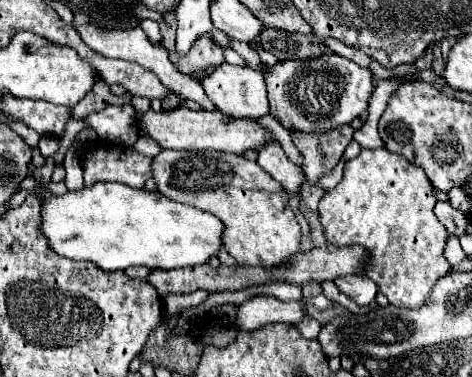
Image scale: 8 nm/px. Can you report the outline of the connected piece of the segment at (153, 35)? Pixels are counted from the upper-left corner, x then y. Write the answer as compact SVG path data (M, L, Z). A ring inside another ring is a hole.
M142 20L140 22L140 28L146 32L146 36L148 36L148 40L152 44L160 44L162 42L162 34L160 34L158 22L154 22L154 20Z

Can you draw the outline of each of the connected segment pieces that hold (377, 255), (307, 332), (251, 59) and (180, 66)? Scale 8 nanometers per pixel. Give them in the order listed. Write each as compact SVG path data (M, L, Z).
M364 148L354 160L346 162L342 182L324 194L318 212L328 242L332 242L334 246L360 244L370 252L370 264L364 276L372 278L378 284L380 292L390 300L390 304L418 308L426 302L434 282L450 270L450 264L444 258L448 232L438 222L434 204L436 198L432 192L432 184L430 180L426 180L422 168L410 164L404 156L388 152L386 148Z
M304 316L298 324L294 324L298 328L298 332L304 336L304 338L316 338L318 332L320 332L320 322L310 318L310 316Z
M228 38L228 42L230 42L230 46L246 60L248 66L252 66L252 68L262 68L262 70L268 68L268 66L260 60L258 52L256 52L254 48L250 48L250 44L244 44L244 42L240 42L240 40L230 40L230 38Z
M206 34L196 40L196 44L192 46L192 50L186 56L174 54L174 56L170 56L170 62L182 74L198 74L202 70L210 70L210 68L216 68L218 64L222 64L224 54Z

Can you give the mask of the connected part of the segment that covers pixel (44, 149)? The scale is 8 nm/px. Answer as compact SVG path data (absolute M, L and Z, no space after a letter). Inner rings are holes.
M42 136L38 144L41 155L44 158L53 156L59 148L59 142L57 137Z

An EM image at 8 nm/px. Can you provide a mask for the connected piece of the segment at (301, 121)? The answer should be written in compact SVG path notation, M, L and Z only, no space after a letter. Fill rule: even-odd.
M338 54L278 62L270 72L264 72L264 76L270 96L270 114L280 118L284 126L300 132L328 132L340 124L350 124L352 118L368 108L368 98L374 92L372 72Z

